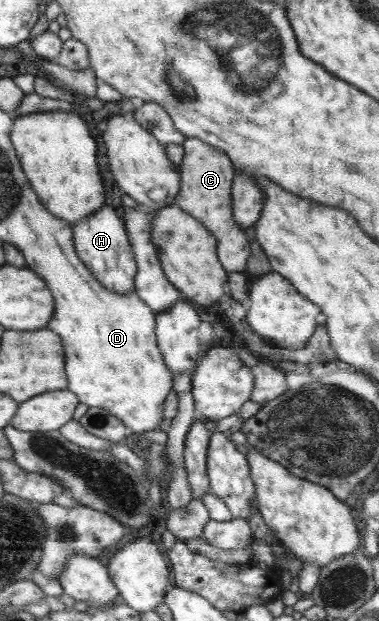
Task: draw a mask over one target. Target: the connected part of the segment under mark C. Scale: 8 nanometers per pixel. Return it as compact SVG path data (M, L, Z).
M188 137L183 143L184 158L178 169L182 183L175 205L196 217L218 241L218 255L224 268L244 270L250 256L250 242L242 227L234 220L231 186L236 175L233 161L220 148L214 148L203 140Z

